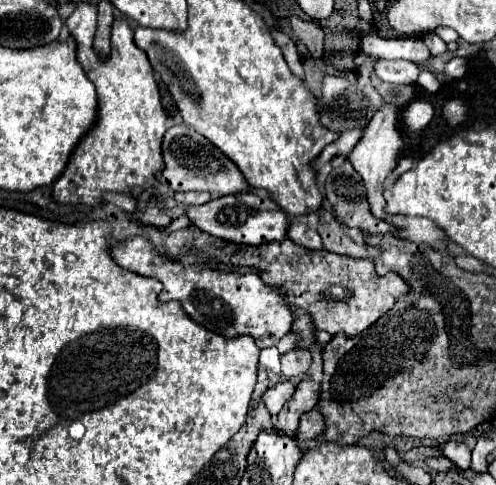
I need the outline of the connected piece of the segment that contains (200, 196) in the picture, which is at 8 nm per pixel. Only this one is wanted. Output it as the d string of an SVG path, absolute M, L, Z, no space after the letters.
M178 192L174 196L176 202L180 204L186 204L186 206L198 206L198 204L204 204L208 202L212 196L208 192Z

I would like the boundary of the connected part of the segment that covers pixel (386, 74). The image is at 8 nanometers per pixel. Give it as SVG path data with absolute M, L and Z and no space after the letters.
M380 60L374 70L380 80L394 86L414 84L420 74L420 66L410 60Z

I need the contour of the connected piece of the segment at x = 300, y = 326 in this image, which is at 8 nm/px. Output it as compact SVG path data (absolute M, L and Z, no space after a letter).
M290 308L292 314L294 314L294 324L292 324L292 330L296 334L300 334L300 344L298 348L310 348L310 344L316 340L314 336L314 326L312 326L312 318L304 312L304 310L296 310L296 308Z

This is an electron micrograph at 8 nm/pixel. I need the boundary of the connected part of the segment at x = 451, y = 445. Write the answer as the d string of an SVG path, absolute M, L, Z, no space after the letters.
M448 440L438 444L438 450L452 462L456 462L462 468L470 468L470 448L464 442L456 442L456 440Z

